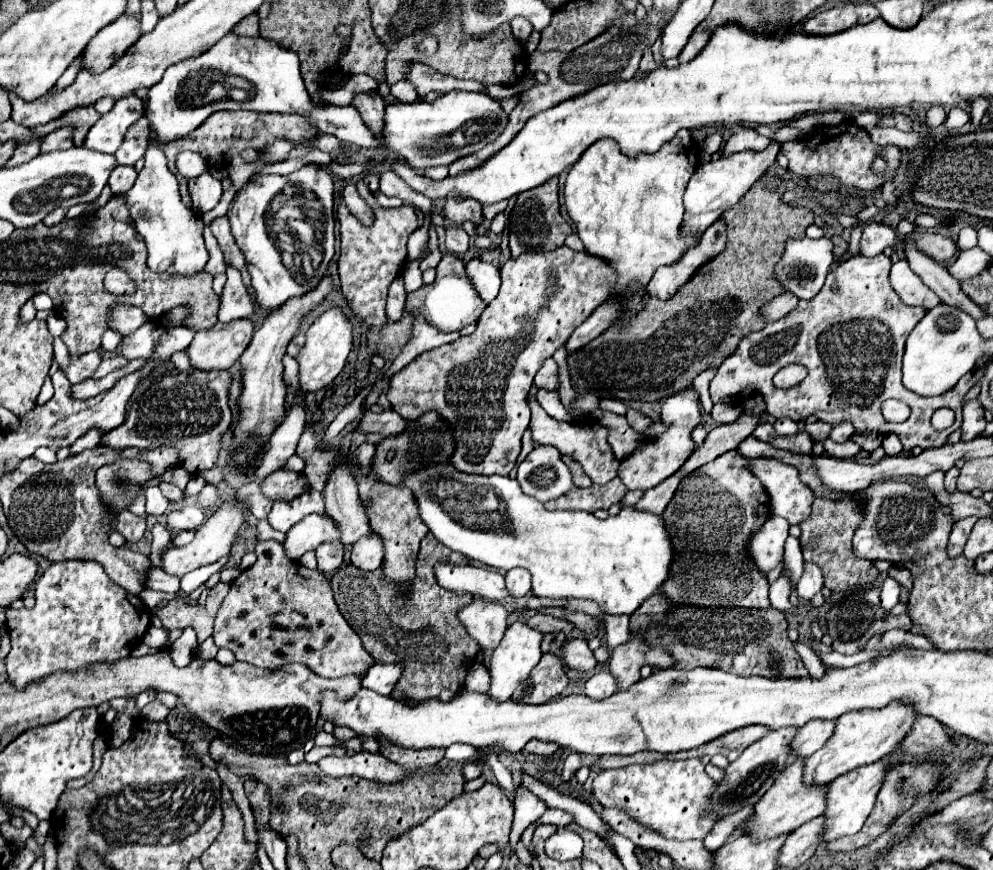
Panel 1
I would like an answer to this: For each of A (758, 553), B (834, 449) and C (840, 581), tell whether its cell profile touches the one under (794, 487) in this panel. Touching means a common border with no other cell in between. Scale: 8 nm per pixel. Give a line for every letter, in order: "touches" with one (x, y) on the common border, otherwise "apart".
A: touches (782, 517)
B: apart
C: touches (811, 512)

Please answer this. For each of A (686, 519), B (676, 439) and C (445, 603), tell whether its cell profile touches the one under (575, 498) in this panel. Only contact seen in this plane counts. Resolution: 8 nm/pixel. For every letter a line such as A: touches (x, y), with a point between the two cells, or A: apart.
A: apart
B: touches (623, 483)
C: apart

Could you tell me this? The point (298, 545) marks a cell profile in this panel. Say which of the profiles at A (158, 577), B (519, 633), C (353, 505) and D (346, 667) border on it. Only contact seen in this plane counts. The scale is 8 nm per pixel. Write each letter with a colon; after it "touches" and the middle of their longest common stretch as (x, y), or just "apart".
A: apart
B: apart
C: touches (335, 525)
D: touches (286, 555)

